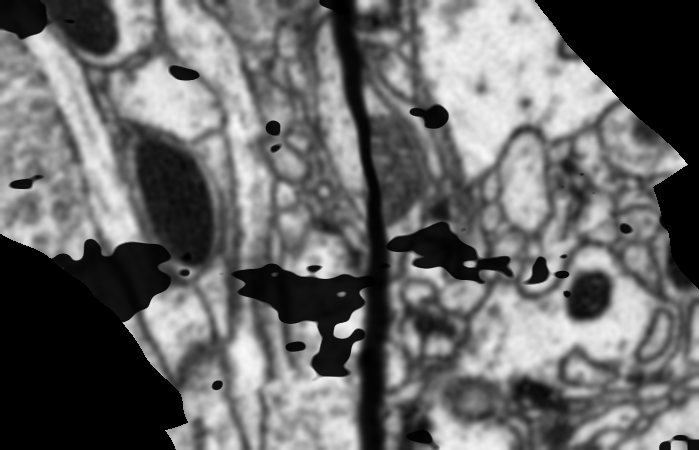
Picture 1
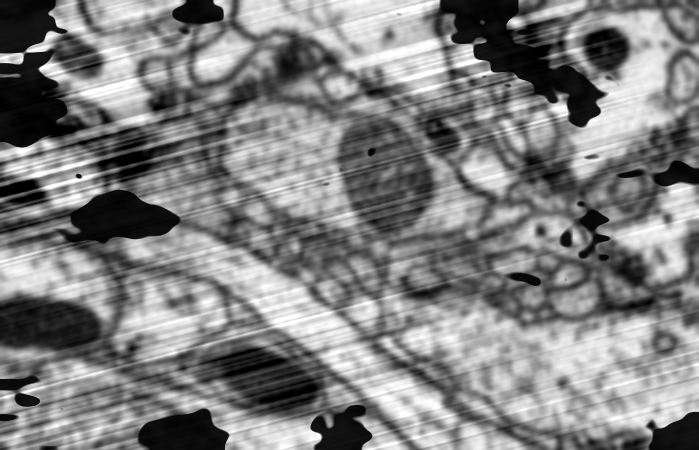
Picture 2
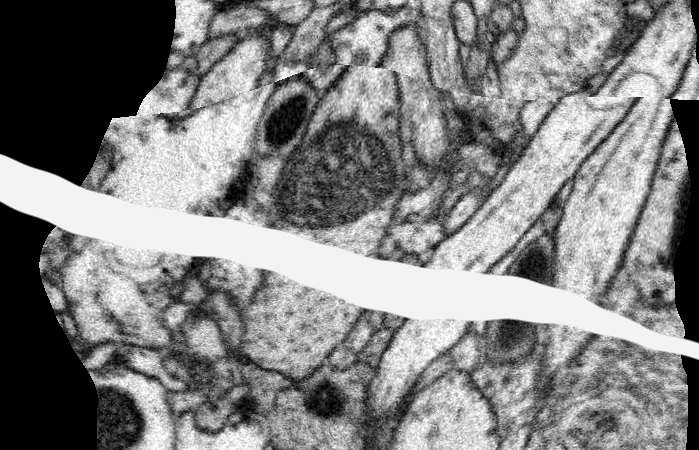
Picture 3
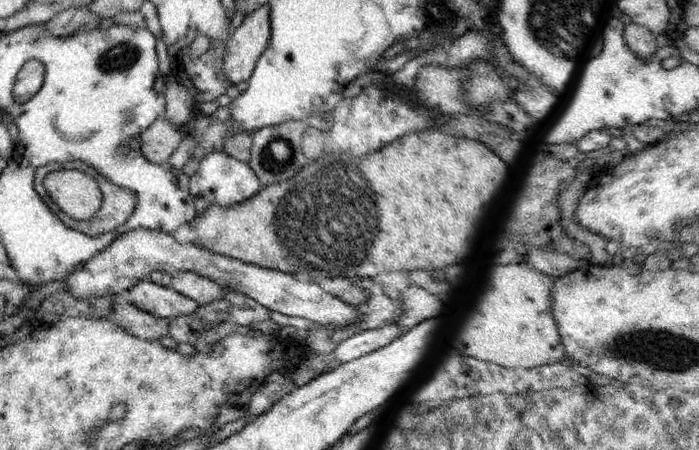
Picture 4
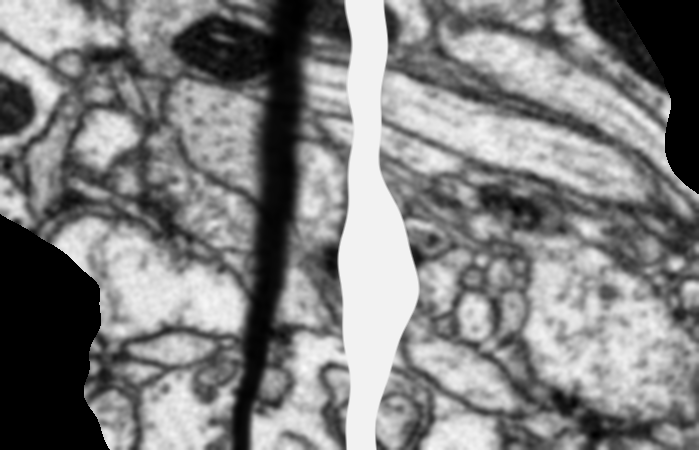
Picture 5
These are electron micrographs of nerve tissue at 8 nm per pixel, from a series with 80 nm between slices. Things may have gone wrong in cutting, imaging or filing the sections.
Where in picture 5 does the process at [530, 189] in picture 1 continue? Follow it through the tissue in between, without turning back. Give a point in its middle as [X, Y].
[174, 348]

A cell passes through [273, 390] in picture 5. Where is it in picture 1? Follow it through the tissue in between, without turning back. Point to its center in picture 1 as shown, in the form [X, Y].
[459, 296]

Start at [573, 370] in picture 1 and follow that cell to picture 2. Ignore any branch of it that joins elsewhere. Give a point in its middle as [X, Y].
[686, 74]

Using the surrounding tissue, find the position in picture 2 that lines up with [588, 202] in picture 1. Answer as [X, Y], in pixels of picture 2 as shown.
[536, 31]

